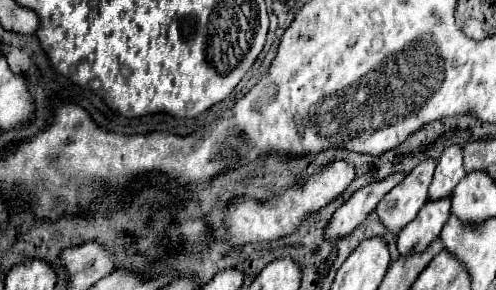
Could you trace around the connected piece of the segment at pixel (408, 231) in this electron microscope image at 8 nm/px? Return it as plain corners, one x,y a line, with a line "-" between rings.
450,198
442,200
428,200
426,206
418,212
418,218
410,222
410,226
404,226
398,234
398,252
402,256
416,254
426,250
432,240
440,236
442,226
450,218

